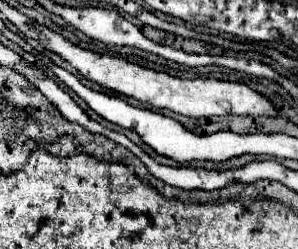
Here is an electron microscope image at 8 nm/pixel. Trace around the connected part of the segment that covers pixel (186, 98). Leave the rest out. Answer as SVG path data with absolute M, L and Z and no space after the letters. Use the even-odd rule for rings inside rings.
M63 39L63 59L69 61L85 79L99 83L115 93L133 97L145 105L169 109L187 117L211 117L211 115L249 115L249 117L277 117L277 107L253 91L245 83L233 81L217 81L217 79L179 79L161 71L153 71L141 65L135 65L123 57L113 57L105 53L95 53L89 49L81 49L67 39Z

